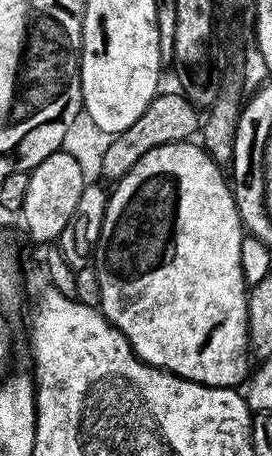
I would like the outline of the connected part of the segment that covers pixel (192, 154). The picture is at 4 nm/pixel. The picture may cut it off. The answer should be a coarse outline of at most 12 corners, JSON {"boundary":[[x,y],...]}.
{"boundary":[[199,143],[115,181],[99,309],[153,364],[249,379],[236,196]]}

